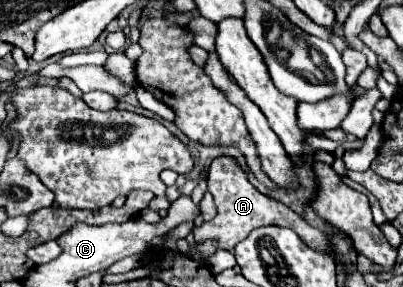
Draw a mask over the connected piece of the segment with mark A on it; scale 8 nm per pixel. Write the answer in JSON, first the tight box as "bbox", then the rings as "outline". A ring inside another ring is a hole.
{"bbox":[195,156,327,250],"outline":[[[219,156],[211,162],[211,168],[209,168],[209,176],[207,176],[207,186],[209,186],[209,192],[213,194],[215,198],[215,206],[217,206],[217,216],[209,222],[203,222],[199,228],[195,228],[195,240],[197,242],[203,242],[203,240],[209,240],[209,238],[217,238],[219,240],[219,248],[223,250],[233,250],[233,246],[237,242],[241,242],[243,238],[249,236],[251,230],[259,228],[259,226],[267,226],[267,224],[273,224],[273,226],[285,226],[285,228],[291,228],[293,232],[297,232],[305,242],[309,242],[309,246],[317,248],[317,250],[325,250],[327,244],[327,238],[323,236],[323,232],[319,232],[317,228],[309,226],[297,212],[293,212],[289,206],[261,194],[249,180],[247,180],[247,174],[245,170],[237,164],[235,158],[231,156]]]}

